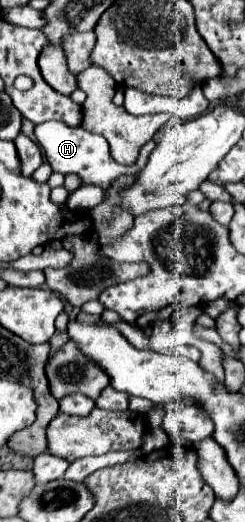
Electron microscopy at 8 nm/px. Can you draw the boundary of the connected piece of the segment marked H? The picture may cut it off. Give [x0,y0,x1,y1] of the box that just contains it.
[36,122,156,194]

